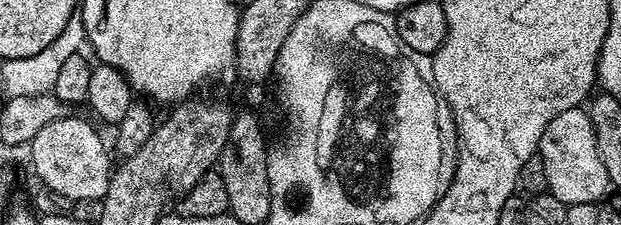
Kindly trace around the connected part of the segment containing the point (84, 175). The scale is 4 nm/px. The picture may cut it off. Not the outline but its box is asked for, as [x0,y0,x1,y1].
[27,115,111,201]

